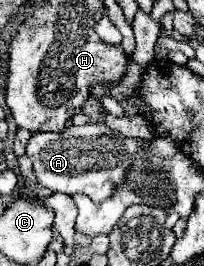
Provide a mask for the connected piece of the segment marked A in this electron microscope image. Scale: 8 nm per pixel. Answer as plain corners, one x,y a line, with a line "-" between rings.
89,98
83,104
83,114
89,118
87,124
69,126
61,132
39,132
29,138
27,156
33,162
35,176
43,188
65,194
81,192
93,202
101,202
107,200
121,186
121,182
125,182
135,154
139,154
143,148
151,148
151,152
161,154
161,158
171,158
177,152
177,146
171,140
155,138
151,144
145,144
143,140
127,138
111,130
103,120
105,108
95,98

